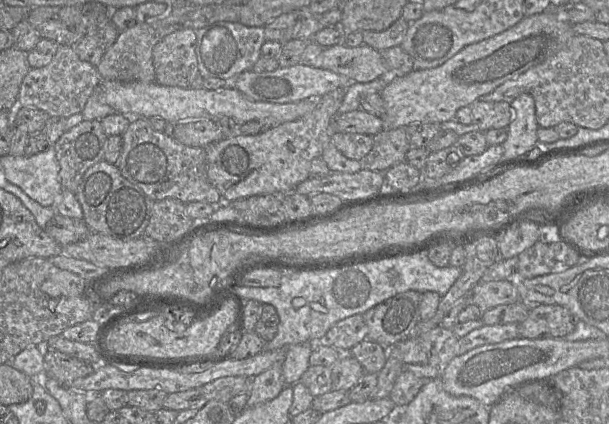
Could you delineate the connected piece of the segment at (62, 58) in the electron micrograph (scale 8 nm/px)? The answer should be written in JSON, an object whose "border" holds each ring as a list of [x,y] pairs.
{"border":[[[61,45],[48,65],[28,71],[19,89],[17,107],[35,108],[50,117],[69,118],[83,111],[101,81],[95,66],[81,60],[72,46]]]}

